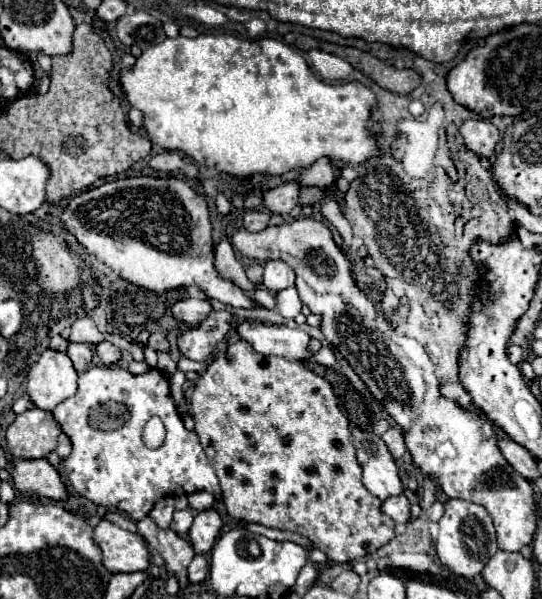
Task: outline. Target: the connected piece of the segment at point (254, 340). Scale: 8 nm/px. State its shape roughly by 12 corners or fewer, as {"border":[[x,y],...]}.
{"border":[[243,321],[237,335],[261,355],[303,361],[303,329]]}

